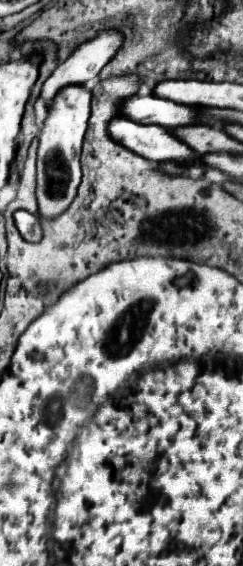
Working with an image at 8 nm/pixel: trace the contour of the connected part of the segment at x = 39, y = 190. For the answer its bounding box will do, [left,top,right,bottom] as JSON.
[36,86,90,218]

